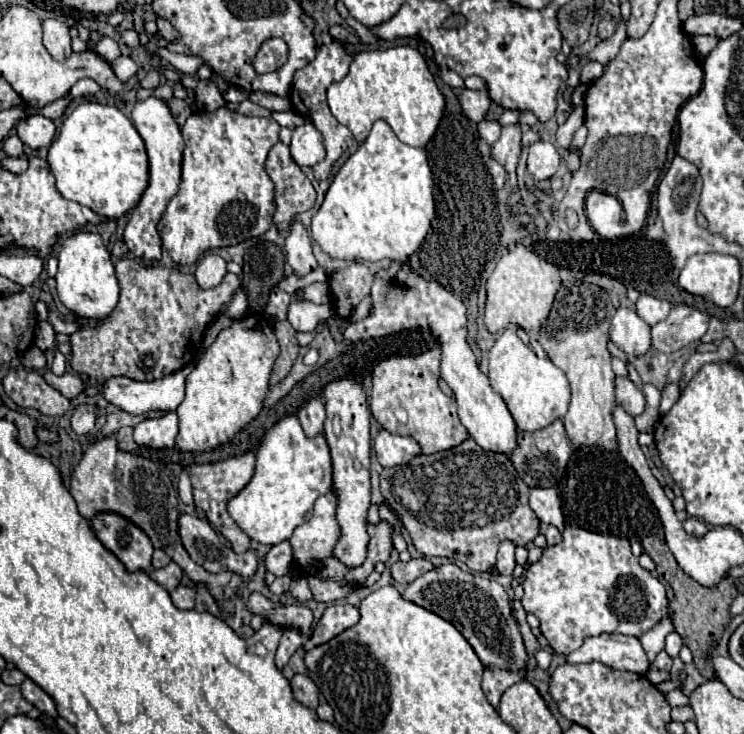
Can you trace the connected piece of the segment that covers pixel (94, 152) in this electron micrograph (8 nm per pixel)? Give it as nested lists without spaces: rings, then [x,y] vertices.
[[[84,102],[62,122],[58,138],[48,148],[48,164],[56,178],[56,190],[72,202],[92,208],[96,214],[106,218],[120,218],[130,208],[134,208],[148,184],[148,158],[144,140],[136,132],[134,124],[116,108],[108,104]]]

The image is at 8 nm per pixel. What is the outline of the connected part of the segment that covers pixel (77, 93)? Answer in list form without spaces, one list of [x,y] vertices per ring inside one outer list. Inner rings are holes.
[[[85,78],[79,80],[67,94],[70,101],[73,99],[85,96],[85,95],[94,95],[101,90],[100,86],[96,84],[92,79]]]

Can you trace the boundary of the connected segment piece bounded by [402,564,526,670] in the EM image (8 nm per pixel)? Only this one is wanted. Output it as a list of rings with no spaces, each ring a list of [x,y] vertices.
[[[444,564],[410,582],[402,596],[454,624],[484,666],[506,670],[522,670],[526,666],[526,650],[518,632],[518,622],[512,618],[510,598],[498,582],[482,578],[480,574],[464,572],[456,564]]]

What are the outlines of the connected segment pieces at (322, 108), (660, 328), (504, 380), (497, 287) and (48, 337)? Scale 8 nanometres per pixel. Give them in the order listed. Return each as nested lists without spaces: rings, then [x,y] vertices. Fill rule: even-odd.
[[[332,40],[328,46],[320,46],[316,58],[306,64],[304,68],[300,68],[294,74],[294,84],[292,84],[292,92],[290,92],[290,102],[294,112],[306,116],[312,120],[312,124],[324,136],[324,146],[326,146],[326,160],[314,166],[314,178],[316,180],[326,180],[330,166],[348,150],[348,144],[352,144],[354,137],[346,126],[338,124],[336,118],[330,114],[330,108],[326,104],[326,88],[336,80],[336,78],[344,78],[348,74],[348,64],[352,62],[352,56],[346,52],[346,46],[340,40]]]
[[[686,304],[676,306],[668,320],[652,326],[652,346],[658,352],[674,352],[686,344],[698,342],[708,330],[710,316]]]
[[[506,328],[504,334],[490,348],[490,386],[504,398],[516,426],[524,432],[536,432],[550,426],[554,420],[564,418],[570,404],[570,384],[566,374],[550,360],[538,358],[516,334]]]
[[[522,252],[522,256],[506,254],[496,264],[486,282],[486,308],[484,324],[492,334],[500,334],[508,324],[520,326],[524,332],[538,334],[548,318],[554,296],[560,288],[558,268],[546,260],[540,260],[534,252]]]
[[[47,321],[38,323],[34,343],[43,351],[48,351],[54,347],[56,332]]]

